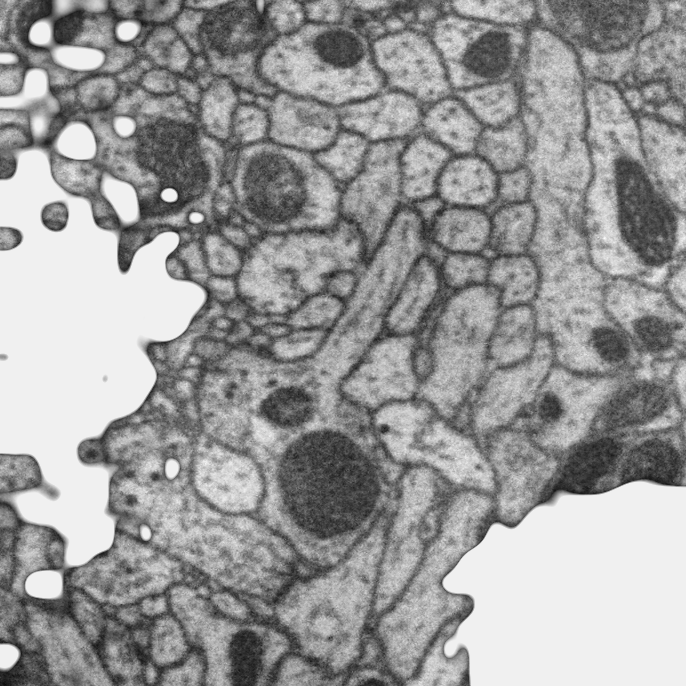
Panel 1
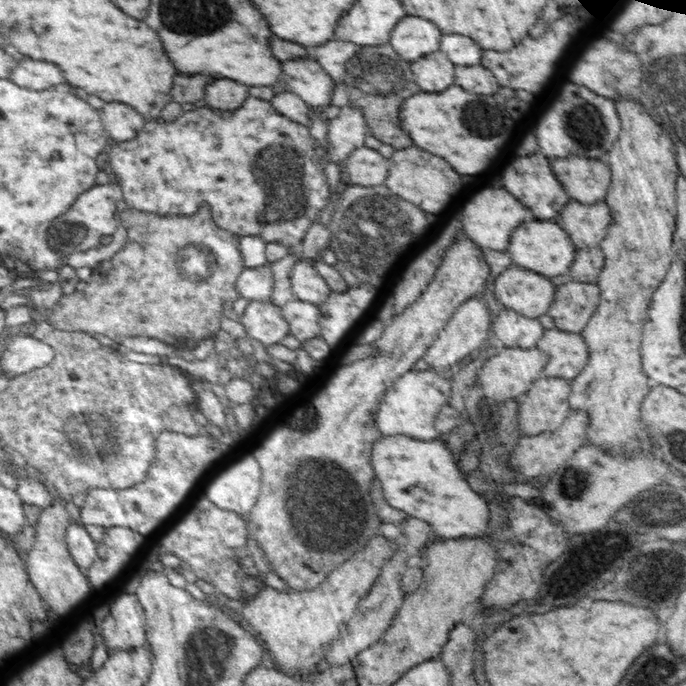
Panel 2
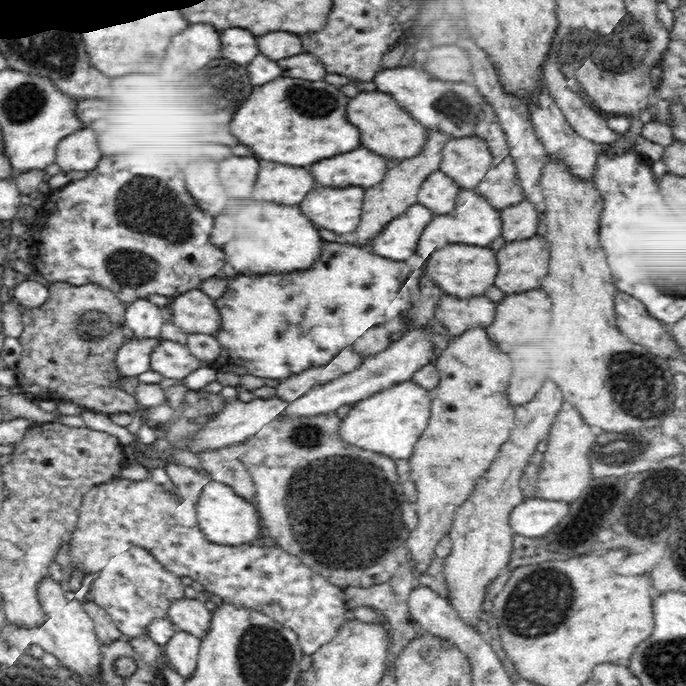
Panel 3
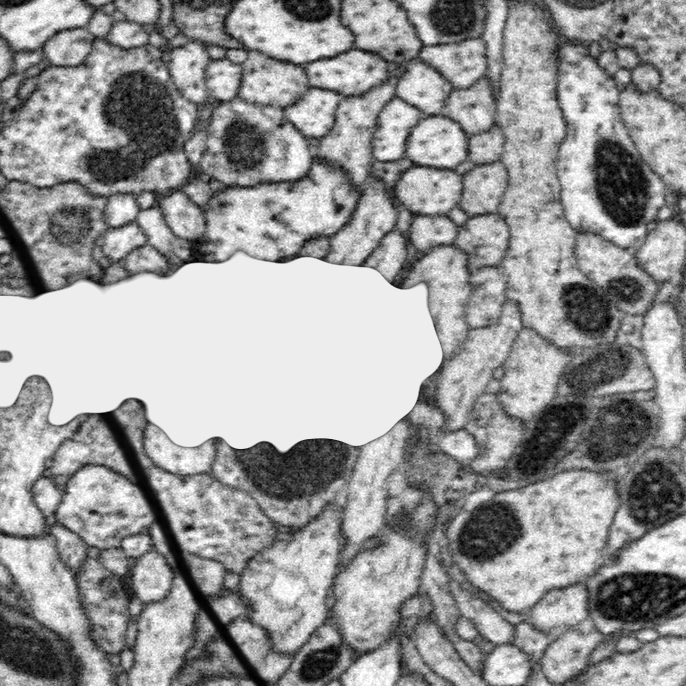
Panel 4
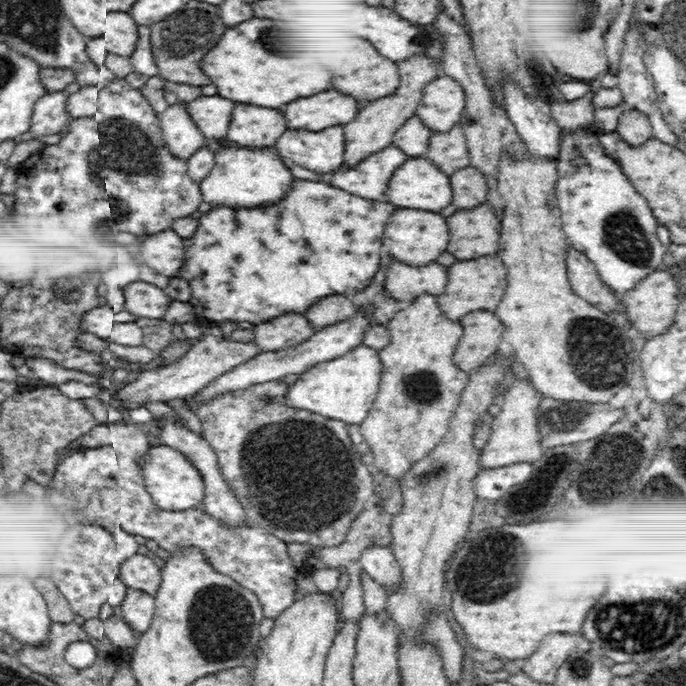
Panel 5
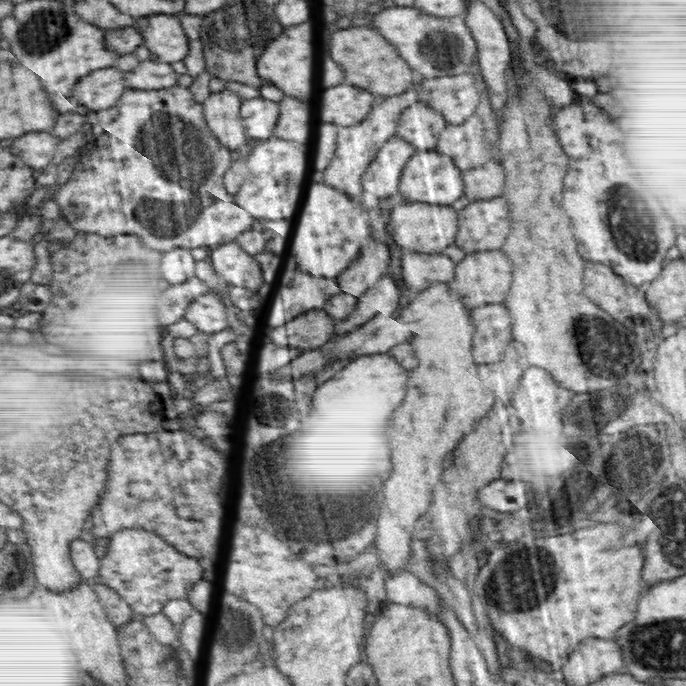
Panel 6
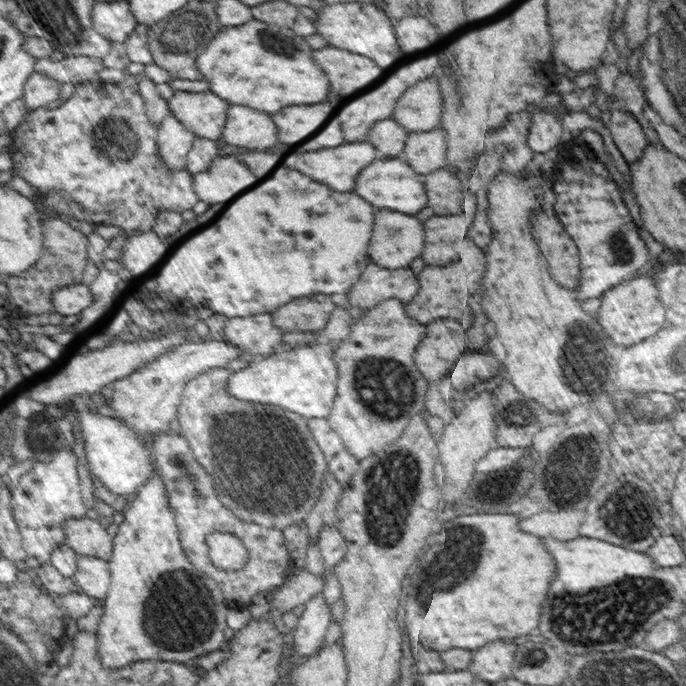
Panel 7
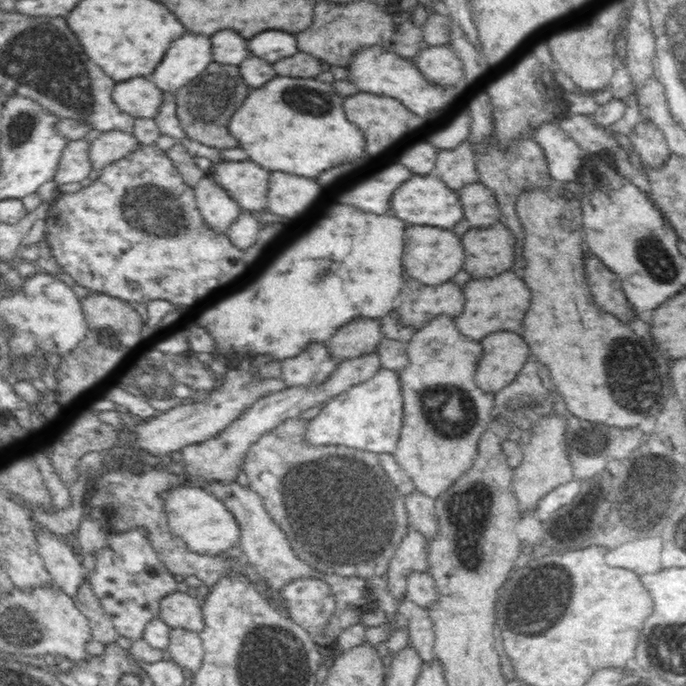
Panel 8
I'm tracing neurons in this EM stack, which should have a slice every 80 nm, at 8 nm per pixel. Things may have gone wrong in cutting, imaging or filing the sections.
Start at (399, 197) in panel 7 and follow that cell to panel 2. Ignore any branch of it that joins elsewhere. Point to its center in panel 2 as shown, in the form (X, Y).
(544, 248)

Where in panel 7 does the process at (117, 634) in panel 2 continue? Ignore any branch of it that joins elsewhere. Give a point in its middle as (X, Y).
(92, 575)

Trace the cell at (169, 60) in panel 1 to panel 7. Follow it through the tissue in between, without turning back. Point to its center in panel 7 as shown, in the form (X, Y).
(115, 21)

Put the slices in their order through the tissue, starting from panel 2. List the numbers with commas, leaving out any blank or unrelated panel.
2, 1, 4, 6, 3, 5, 8, 7

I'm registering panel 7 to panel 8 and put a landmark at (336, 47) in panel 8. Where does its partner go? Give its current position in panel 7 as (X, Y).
(322, 0)

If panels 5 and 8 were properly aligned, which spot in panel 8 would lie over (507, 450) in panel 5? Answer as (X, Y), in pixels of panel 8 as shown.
(545, 473)

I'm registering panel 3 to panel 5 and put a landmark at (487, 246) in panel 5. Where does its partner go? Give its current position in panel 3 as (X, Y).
(532, 282)

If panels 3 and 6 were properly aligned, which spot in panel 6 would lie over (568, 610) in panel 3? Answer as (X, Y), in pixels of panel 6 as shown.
(550, 589)

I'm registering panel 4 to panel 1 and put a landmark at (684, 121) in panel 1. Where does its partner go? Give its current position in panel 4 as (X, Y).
(660, 79)

